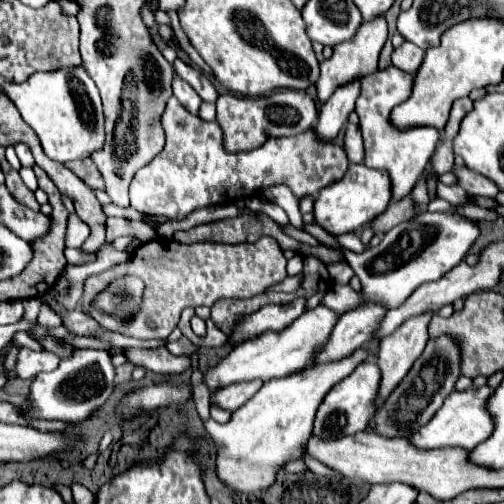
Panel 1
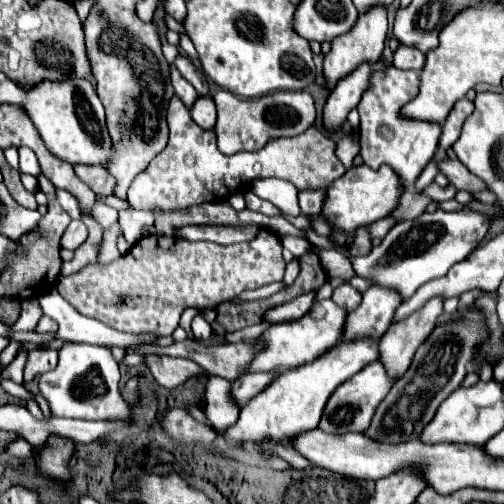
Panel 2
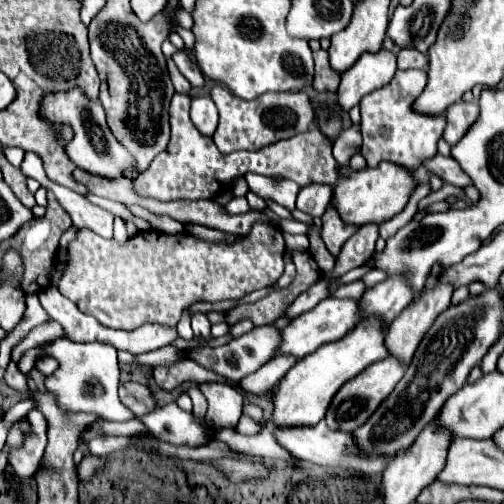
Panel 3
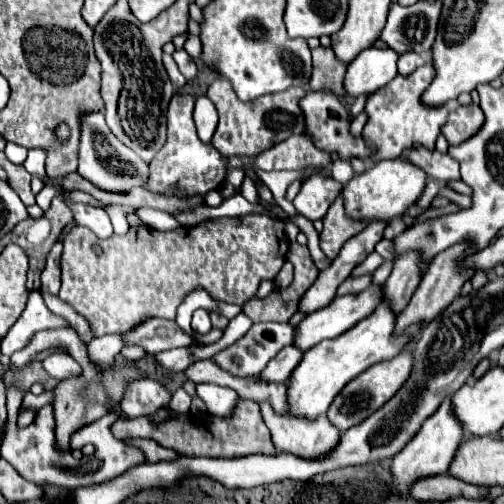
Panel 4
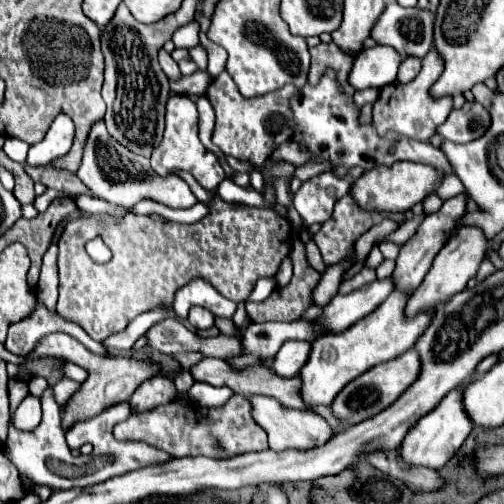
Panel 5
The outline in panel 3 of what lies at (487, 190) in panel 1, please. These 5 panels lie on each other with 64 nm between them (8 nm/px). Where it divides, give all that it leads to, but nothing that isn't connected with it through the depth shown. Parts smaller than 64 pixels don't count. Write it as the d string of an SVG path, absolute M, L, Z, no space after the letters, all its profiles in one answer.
M436 154L432 156L432 160L424 160L422 164L430 174L436 174L440 176L444 182L448 184L454 184L454 186L470 186L472 180L462 172L460 164L456 164L456 160L452 160L450 156L442 156L442 154Z

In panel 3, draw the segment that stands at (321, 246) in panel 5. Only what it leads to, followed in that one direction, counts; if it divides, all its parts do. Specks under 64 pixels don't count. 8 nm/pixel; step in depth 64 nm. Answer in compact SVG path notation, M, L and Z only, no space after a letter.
M330 204L322 216L322 240L328 248L328 252L337 256L345 242L358 230L354 224L342 224L342 218L338 216L334 204Z

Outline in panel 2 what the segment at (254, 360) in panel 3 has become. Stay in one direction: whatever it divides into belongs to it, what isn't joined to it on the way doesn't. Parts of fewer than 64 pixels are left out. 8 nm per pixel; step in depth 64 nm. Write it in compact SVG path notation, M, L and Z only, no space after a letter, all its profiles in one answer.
M256 338L250 342L214 346L204 346L198 340L184 340L166 348L156 348L156 352L194 360L206 372L232 382L242 374L240 368L248 368L248 360L252 360L252 348L256 348Z

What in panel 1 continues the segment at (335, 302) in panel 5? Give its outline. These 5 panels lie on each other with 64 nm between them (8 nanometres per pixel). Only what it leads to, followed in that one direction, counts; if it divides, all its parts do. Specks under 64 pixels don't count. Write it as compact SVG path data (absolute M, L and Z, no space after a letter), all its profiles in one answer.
M322 304L314 310L306 310L298 320L294 320L284 332L264 332L264 336L256 336L256 340L248 340L244 344L238 344L226 358L222 358L216 366L212 366L206 374L208 388L228 386L234 382L246 382L246 380L272 380L280 376L288 376L292 372L300 372L308 360L312 360L312 348L320 348L320 340L332 332L332 324L336 324L340 316L334 314L330 308L324 308Z

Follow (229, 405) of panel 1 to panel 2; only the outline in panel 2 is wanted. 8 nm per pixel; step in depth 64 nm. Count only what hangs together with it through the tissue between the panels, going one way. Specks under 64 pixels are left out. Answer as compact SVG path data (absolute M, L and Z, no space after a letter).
M272 372L244 374L236 382L232 382L232 396L238 404L244 404L244 402L252 400L254 396L258 396L274 378L276 376L272 376Z

